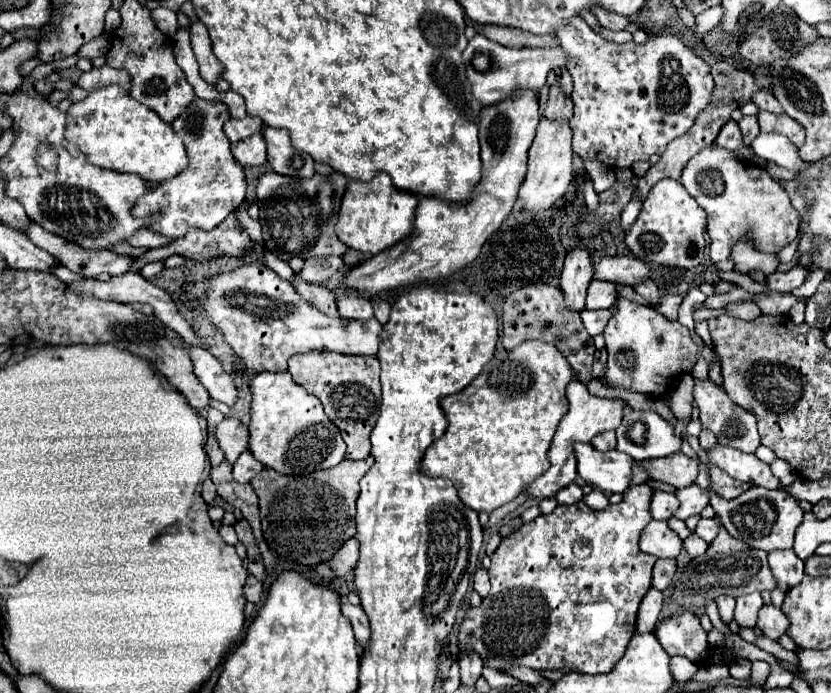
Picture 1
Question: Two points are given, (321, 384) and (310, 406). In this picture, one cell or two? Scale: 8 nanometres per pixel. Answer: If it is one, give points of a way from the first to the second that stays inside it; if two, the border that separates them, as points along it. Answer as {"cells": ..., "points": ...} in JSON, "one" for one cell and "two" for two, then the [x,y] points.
{"cells":"two","points":[[288,371],[299,386],[305,388],[309,394],[316,396],[321,401],[327,418],[339,428],[346,448]]}

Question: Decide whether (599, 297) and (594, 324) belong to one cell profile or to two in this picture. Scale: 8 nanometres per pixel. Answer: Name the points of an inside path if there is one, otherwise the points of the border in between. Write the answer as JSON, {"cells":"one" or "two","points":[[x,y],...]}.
{"cells":"two","points":[[585,309],[607,309],[610,308],[616,301],[618,301]]}

